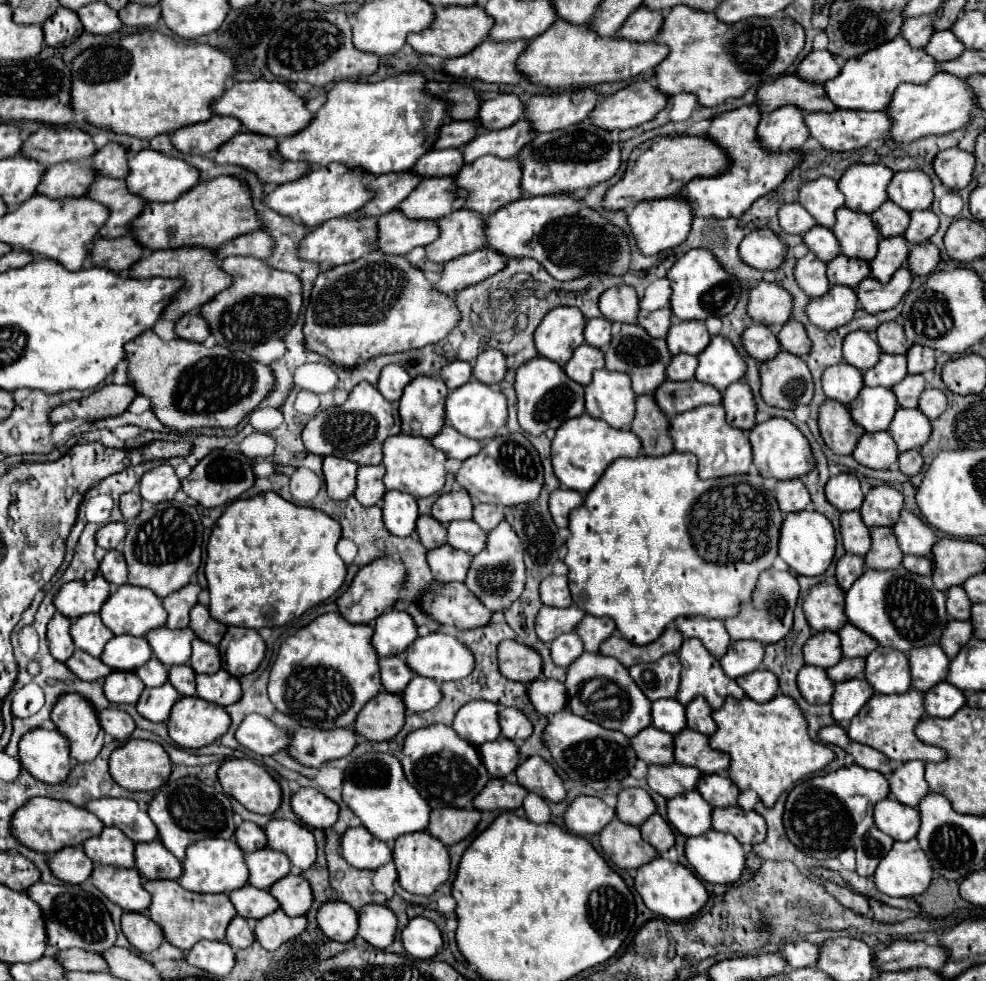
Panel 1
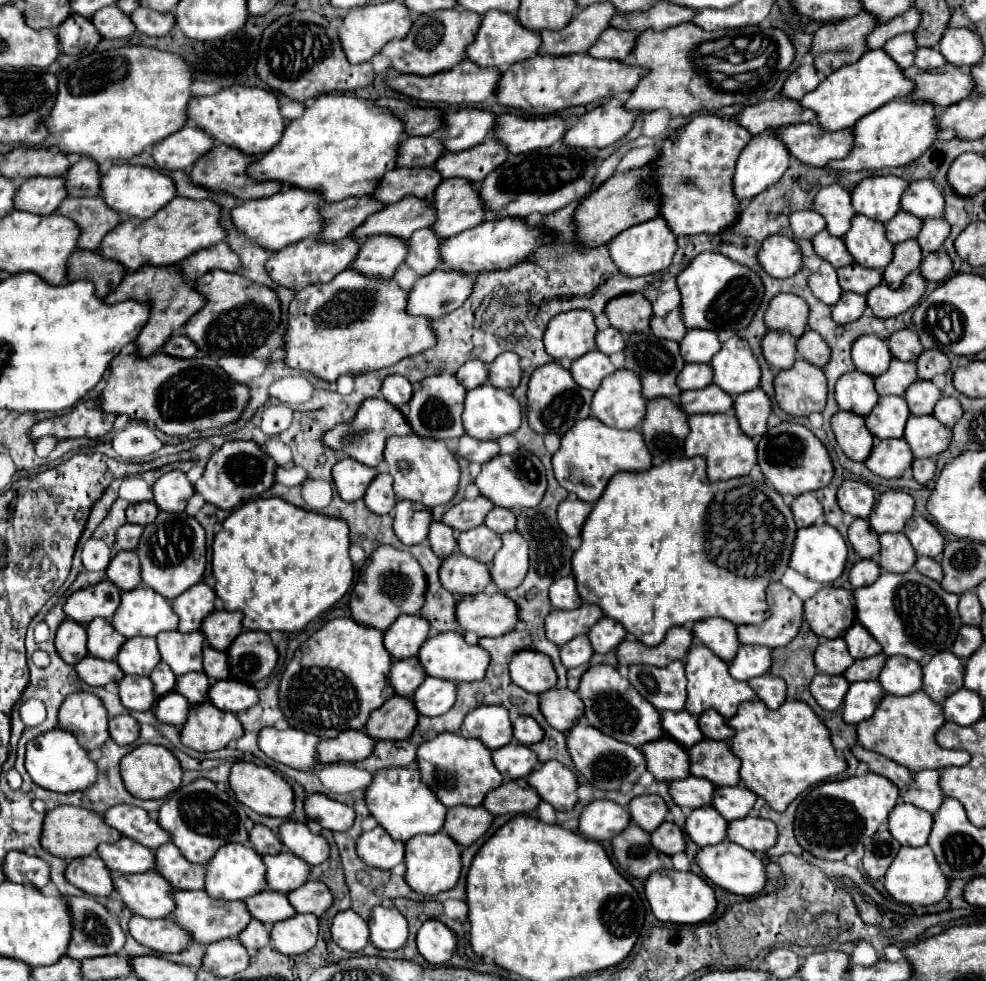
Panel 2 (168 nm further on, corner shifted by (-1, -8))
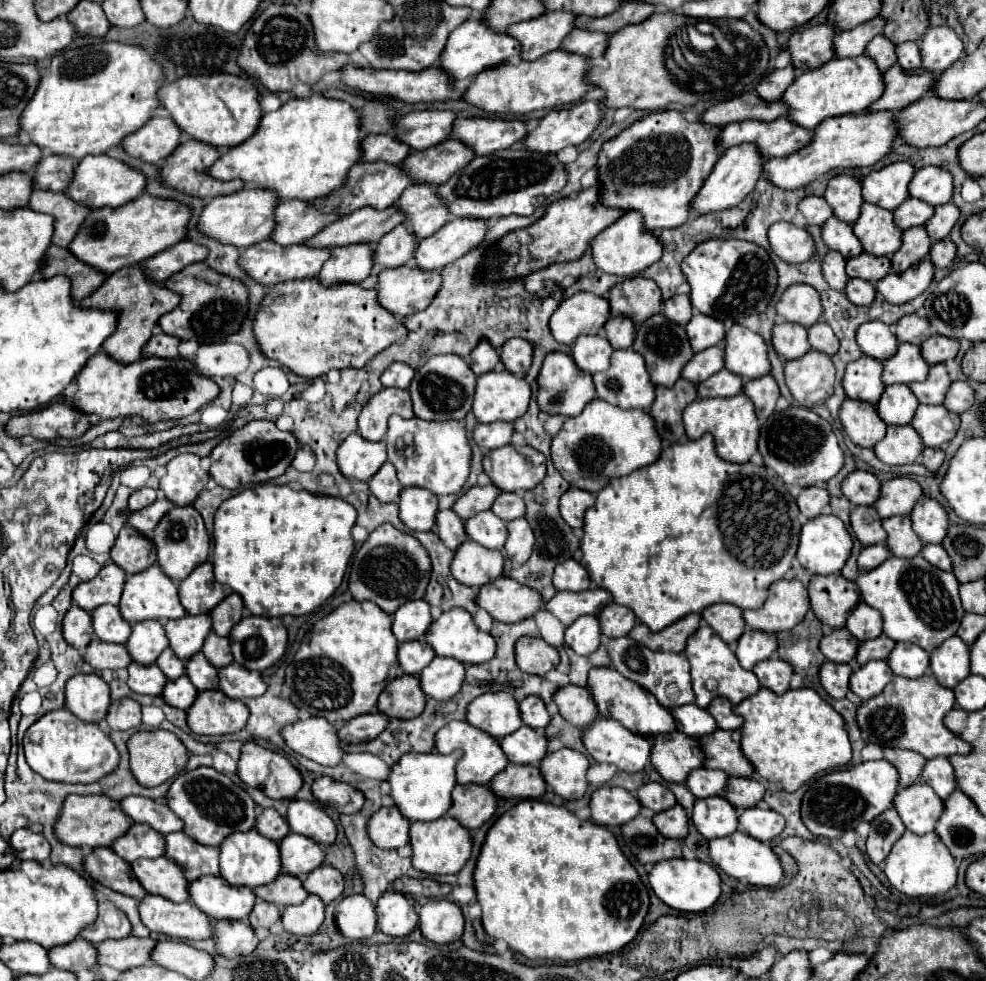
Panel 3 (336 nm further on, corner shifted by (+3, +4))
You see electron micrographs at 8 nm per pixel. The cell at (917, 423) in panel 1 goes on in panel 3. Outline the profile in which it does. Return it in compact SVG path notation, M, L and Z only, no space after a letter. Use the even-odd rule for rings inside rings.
M920 404L916 410L916 416L912 420L912 426L920 432L926 446L940 448L956 436L958 428L960 428L960 418L958 418L958 414L948 412L944 406Z

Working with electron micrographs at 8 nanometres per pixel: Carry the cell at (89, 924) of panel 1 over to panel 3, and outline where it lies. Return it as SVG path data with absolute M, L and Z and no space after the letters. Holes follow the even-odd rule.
M100 902L98 904L98 918L94 924L86 926L82 930L82 938L86 938L88 942L92 944L98 944L98 942L104 942L104 940L120 940L120 938L126 938L132 934L132 924L128 920L128 916L118 910L112 902ZM102 934L110 934L110 936L102 936Z

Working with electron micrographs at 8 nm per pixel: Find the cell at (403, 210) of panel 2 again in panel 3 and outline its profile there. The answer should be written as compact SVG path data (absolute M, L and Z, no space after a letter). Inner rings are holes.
M390 206L384 210L360 208L352 216L332 222L316 236L306 240L304 244L310 248L334 248L348 244L376 244L388 230L396 224L404 222L404 216L398 208Z

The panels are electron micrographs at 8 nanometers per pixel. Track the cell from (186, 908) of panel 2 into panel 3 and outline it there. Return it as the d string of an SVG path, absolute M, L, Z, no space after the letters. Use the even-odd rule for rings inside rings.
M202 876L190 884L190 900L208 916L222 920L244 920L256 902L246 886L232 886L222 876Z

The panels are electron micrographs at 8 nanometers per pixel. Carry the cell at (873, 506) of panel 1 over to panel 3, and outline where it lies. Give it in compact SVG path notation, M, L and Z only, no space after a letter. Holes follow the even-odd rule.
M898 476L882 484L880 498L874 504L880 518L910 514L916 500L922 496L922 488L916 480L908 476Z

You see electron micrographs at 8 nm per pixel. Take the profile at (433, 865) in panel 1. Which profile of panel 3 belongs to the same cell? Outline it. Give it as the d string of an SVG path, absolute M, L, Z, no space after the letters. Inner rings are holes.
M442 816L432 822L412 822L410 826L410 844L412 844L412 864L416 870L426 872L430 876L436 874L458 874L468 858L472 856L472 836L470 830L464 828L456 818Z

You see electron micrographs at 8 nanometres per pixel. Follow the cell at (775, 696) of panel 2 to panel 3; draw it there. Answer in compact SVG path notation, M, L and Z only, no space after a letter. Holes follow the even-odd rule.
M770 658L768 662L758 662L754 666L754 674L760 680L760 686L774 690L776 694L784 694L790 688L790 678L794 674L794 668L780 658Z

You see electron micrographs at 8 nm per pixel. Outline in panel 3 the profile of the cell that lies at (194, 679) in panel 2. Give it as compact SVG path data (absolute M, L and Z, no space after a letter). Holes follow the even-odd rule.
M198 652L196 656L192 656L186 664L186 674L190 676L192 684L204 692L204 690L212 690L218 688L218 670L206 660L206 656L202 652Z

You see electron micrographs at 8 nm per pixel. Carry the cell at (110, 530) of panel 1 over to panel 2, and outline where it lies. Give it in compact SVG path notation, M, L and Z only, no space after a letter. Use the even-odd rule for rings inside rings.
M124 524L118 528L116 532L116 544L122 548L122 550L134 550L140 536L142 536L142 530L144 526L136 526L136 524Z

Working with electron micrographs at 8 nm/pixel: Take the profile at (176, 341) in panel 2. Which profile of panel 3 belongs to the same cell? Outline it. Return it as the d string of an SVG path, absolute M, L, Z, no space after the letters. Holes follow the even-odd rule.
M164 332L154 334L148 344L142 348L142 358L148 356L162 356L162 358L178 358L178 344L180 340L174 336L168 336Z

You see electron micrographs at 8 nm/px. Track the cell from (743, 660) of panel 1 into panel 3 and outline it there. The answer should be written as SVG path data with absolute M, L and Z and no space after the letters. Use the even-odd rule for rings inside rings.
M746 630L736 644L736 658L746 670L752 670L758 662L768 660L778 650L776 634L760 632L760 630Z

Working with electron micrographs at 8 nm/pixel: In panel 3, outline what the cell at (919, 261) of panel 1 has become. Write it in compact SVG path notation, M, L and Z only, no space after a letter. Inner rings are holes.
M950 238L936 242L930 250L930 260L936 268L948 268L956 258L956 244Z

